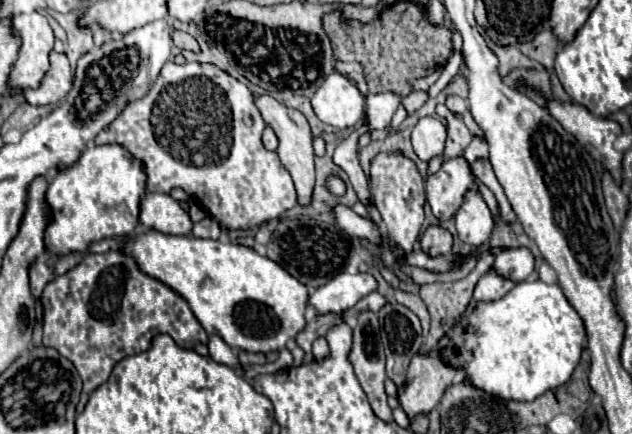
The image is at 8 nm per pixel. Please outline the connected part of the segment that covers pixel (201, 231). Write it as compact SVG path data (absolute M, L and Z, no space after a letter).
M206 216L202 222L194 224L192 234L198 238L212 238L212 240L216 240L220 236L220 232L216 230L216 220L212 220L212 216Z

